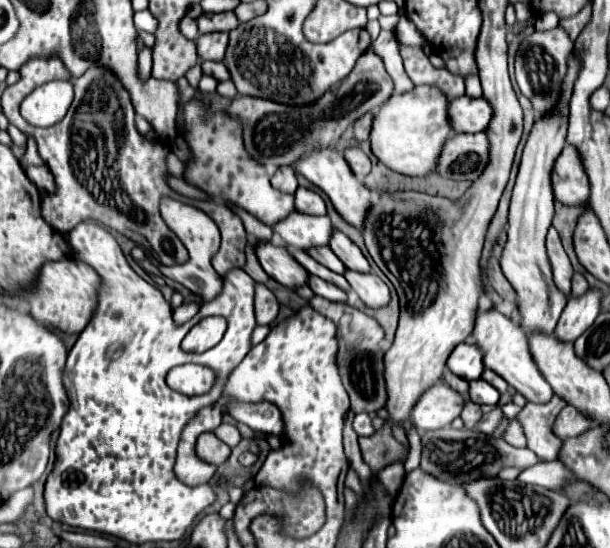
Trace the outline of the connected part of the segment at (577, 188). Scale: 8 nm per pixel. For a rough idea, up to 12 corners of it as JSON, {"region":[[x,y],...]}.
{"region":[[566,144],[556,160],[552,188],[566,206],[590,200],[580,152]]}

